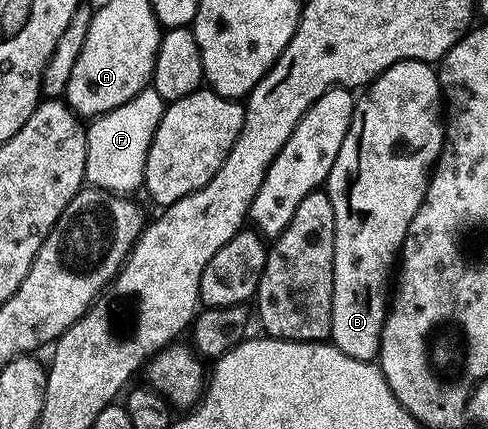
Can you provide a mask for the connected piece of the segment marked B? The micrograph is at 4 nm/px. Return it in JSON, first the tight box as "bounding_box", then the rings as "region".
{"bounding_box":[324,62,444,362],"region":[[[397,62],[369,83],[364,93],[363,98],[357,99],[348,136],[344,136],[344,144],[340,144],[336,164],[332,164],[324,189],[332,200],[334,213],[334,291],[330,338],[340,352],[361,362],[374,362],[388,309],[392,271],[399,261],[408,228],[426,195],[430,169],[442,152],[444,99],[437,69],[428,62]]]}

